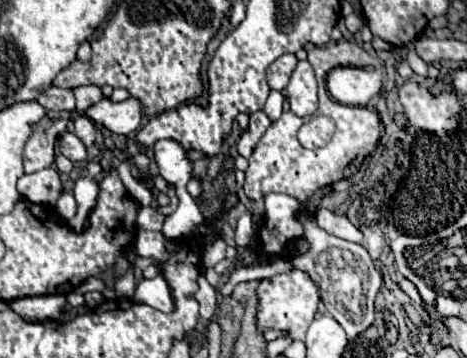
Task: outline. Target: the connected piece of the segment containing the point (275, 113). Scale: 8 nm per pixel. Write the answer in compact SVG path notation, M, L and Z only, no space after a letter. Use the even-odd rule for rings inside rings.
M271 91L263 111L267 113L267 117L269 117L271 121L277 121L277 119L281 117L281 113L283 113L283 95L281 95L279 91Z

